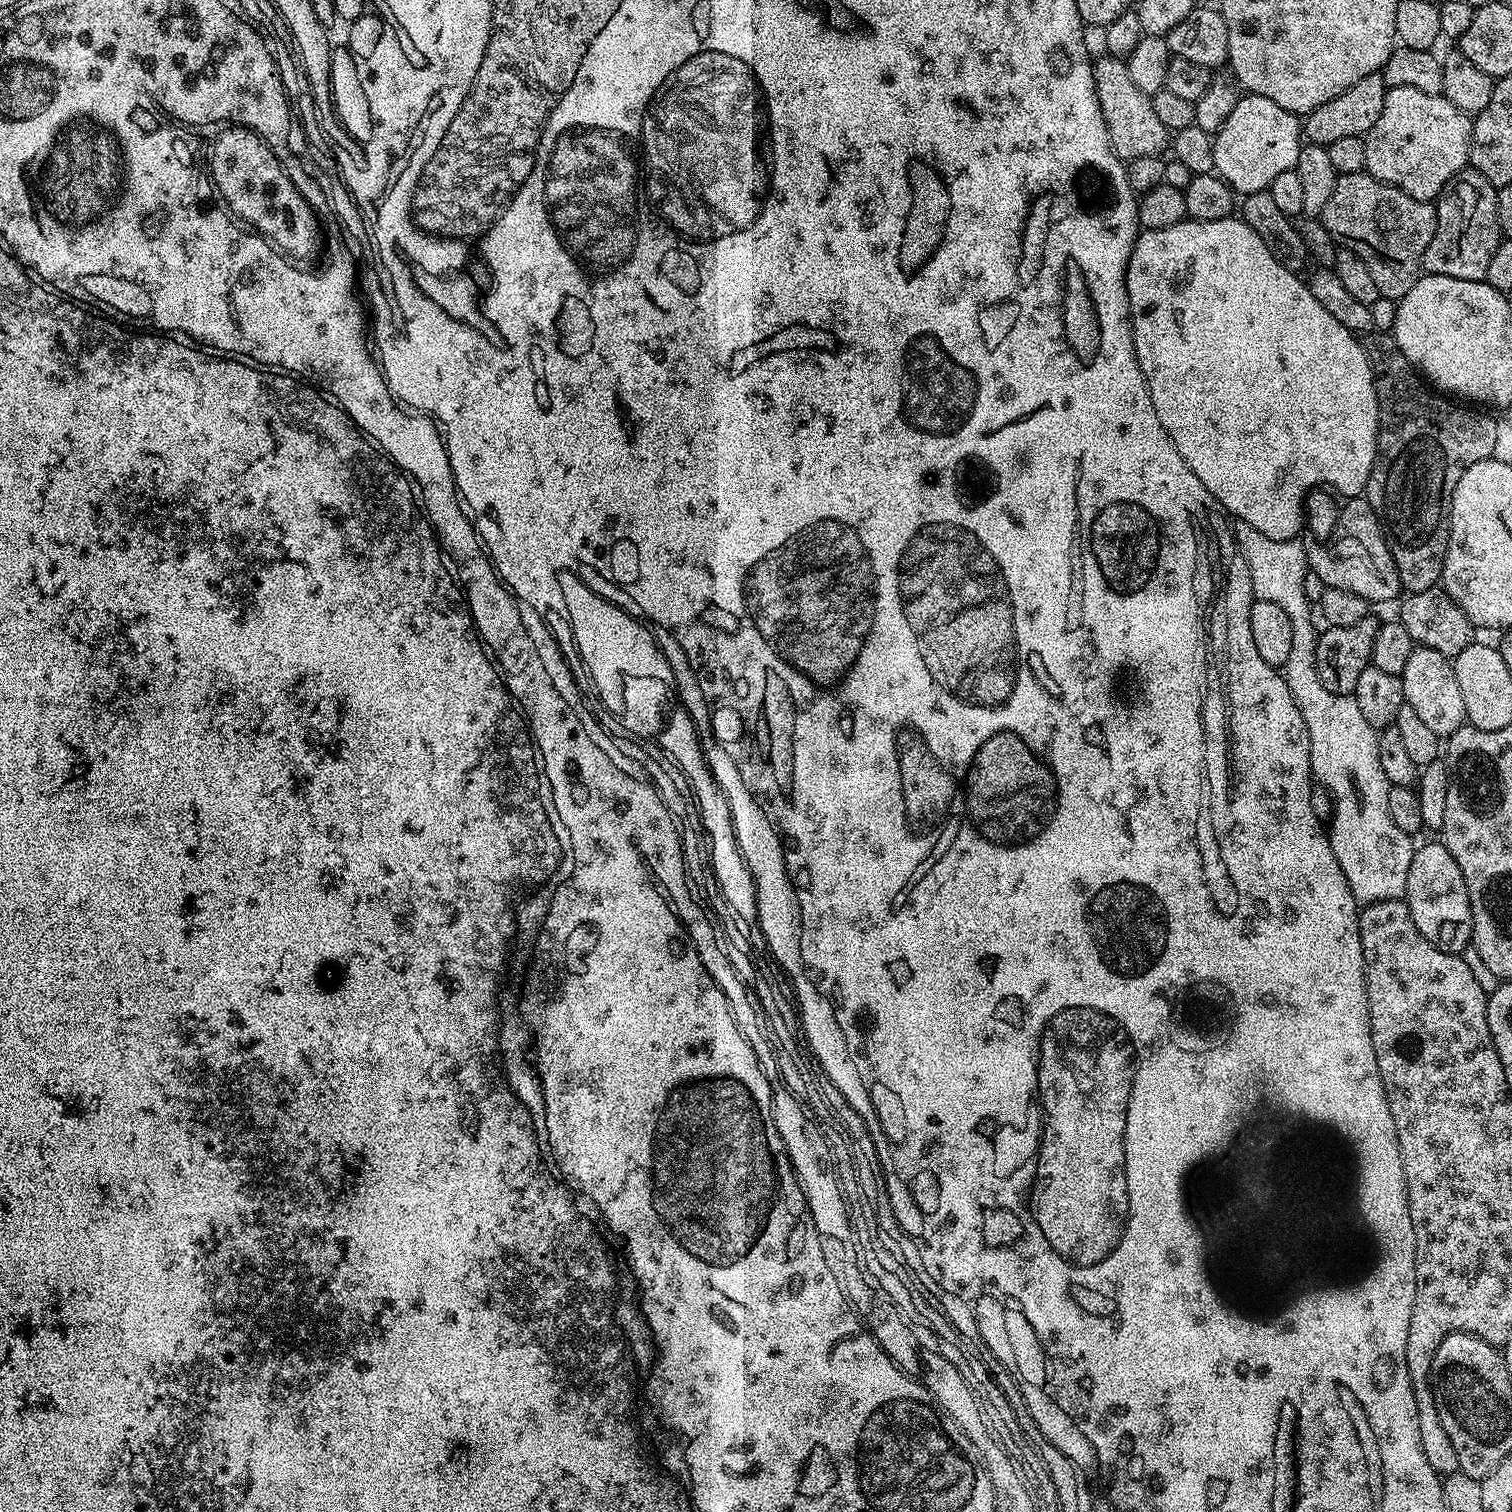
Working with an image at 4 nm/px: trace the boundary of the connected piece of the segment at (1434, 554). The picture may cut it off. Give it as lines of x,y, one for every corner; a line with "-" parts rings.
1373,330
1362,340
1380,407
1380,432
1366,499
1384,525
1400,587
1411,594
1440,584
1452,492
1467,468
1491,457
1497,421
1433,391
1402,354
1396,337
1384,332

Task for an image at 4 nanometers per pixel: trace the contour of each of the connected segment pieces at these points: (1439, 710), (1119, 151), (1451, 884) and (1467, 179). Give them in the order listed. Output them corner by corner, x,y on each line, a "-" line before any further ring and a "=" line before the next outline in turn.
1413,647
1406,670
1400,675
1404,702
1409,704
1422,718
1422,722
1434,734
1447,738
1466,724
1466,705
1462,698
1462,690
1458,687
1458,674
1454,674
1452,660
1438,654
1438,650
=
1107,54
1101,57
1101,60
1097,59
1093,63
1092,73
1096,83
1098,106
1102,110
1102,118
1106,122
1106,130
1110,134
1110,142
1117,158
1127,162
1134,158
1159,157
1160,151
1169,147
1170,133
1154,115
1151,95
1134,86
1125,61
=
1443,842
1424,844
1415,849
1408,875
1406,903
1414,918
1414,926
1434,946
1444,952
1460,954
1472,942
1472,907
1470,894
1466,890
1466,878
1454,862
1454,854
=
1469,166
1446,182
1434,203
1436,229
1430,246
1426,246
1423,271
1459,280
1484,280
1486,265
1502,239
1496,220
1496,188
1482,173

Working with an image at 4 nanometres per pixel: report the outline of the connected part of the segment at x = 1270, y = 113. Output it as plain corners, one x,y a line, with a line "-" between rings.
1244,94
1239,97
1230,110
1230,118
1214,136
1214,172
1232,188
1233,193
1247,194
1263,192
1278,174
1286,174
1286,170
1296,167
1302,147
1302,120
1299,115
1282,106
1278,102
1270,102
1270,98

